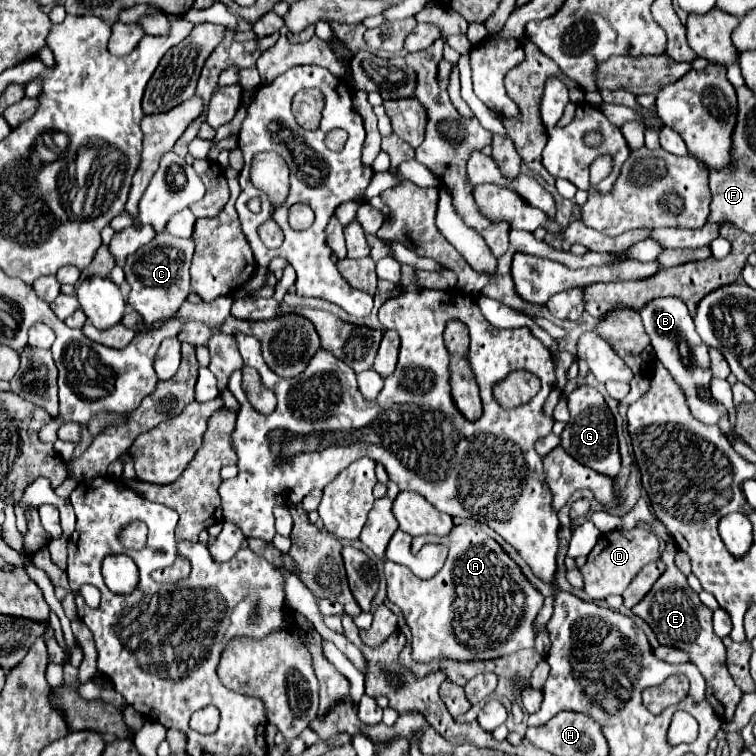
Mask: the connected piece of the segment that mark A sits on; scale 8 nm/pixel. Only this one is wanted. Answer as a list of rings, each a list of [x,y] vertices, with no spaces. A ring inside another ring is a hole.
[[[461,523],[455,525],[447,537],[415,537],[413,549],[419,549],[425,543],[443,543],[449,549],[443,569],[431,579],[419,579],[407,567],[385,561],[387,595],[401,609],[411,629],[411,655],[417,663],[429,663],[433,659],[485,661],[533,647],[535,617],[543,607],[543,595],[529,583],[529,579],[521,573],[521,567],[501,549],[501,545],[495,539],[491,539],[479,527]]]

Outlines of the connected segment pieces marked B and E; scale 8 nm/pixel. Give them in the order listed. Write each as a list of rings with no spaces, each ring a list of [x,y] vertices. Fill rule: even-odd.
[[[657,297],[657,299],[649,301],[639,313],[641,313],[645,333],[651,337],[651,345],[655,349],[657,359],[665,365],[665,369],[671,373],[671,377],[683,391],[683,395],[687,399],[687,407],[691,409],[691,415],[705,425],[719,425],[719,417],[729,417],[729,413],[723,403],[719,403],[715,399],[705,401],[699,395],[699,391],[711,393],[711,389],[709,389],[709,383],[711,383],[709,345],[705,345],[699,339],[699,333],[695,331],[695,323],[693,323],[683,299]]]
[[[669,541],[667,549],[661,555],[663,563],[667,563],[667,571],[657,579],[657,583],[649,591],[649,595],[645,595],[645,599],[641,599],[641,603],[637,603],[633,607],[633,613],[651,625],[651,629],[655,631],[661,645],[677,647],[689,655],[691,663],[697,665],[697,669],[701,671],[701,675],[707,681],[707,701],[711,703],[715,713],[727,721],[727,719],[731,719],[743,693],[733,683],[733,677],[727,671],[725,645],[713,633],[713,623],[711,623],[713,611],[701,603],[699,595],[689,587],[687,577],[677,569],[675,553],[677,553],[677,547],[675,547],[675,543]]]

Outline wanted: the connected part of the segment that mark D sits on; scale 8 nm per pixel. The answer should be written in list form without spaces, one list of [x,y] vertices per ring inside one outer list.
[[[641,527],[635,529],[615,529],[599,537],[595,547],[589,553],[587,563],[581,567],[581,575],[585,579],[583,591],[591,599],[607,599],[613,593],[623,593],[629,583],[637,577],[637,573],[651,561],[659,559],[659,539],[655,533],[645,531]]]

